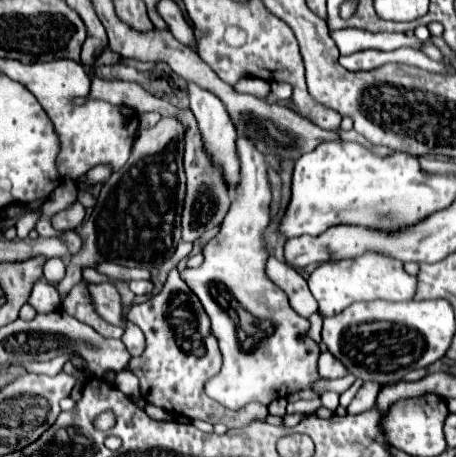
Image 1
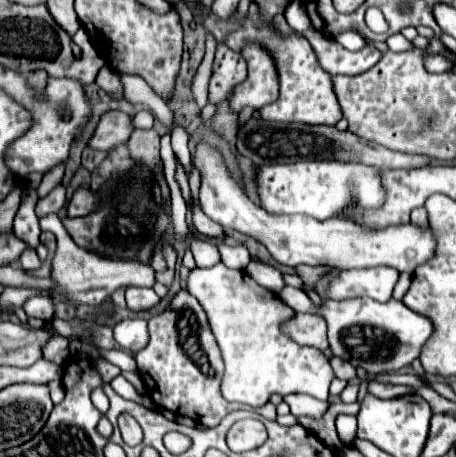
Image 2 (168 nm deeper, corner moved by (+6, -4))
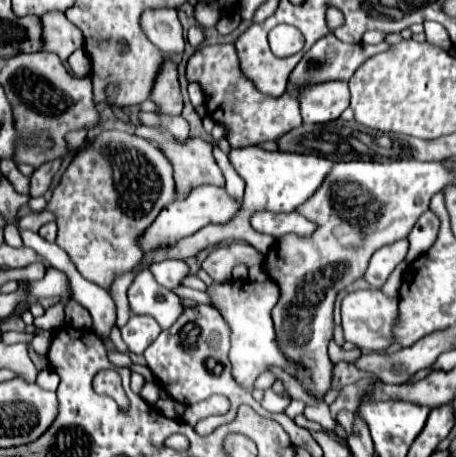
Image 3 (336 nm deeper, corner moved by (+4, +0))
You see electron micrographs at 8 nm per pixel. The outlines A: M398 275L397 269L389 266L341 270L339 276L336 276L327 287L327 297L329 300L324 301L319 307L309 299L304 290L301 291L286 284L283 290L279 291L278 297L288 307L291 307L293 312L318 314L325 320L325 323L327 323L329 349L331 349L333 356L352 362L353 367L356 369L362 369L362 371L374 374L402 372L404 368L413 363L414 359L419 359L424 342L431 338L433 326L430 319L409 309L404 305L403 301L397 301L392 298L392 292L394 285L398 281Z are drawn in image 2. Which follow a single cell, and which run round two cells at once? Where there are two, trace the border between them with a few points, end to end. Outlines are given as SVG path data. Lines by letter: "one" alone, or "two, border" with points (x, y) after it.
A: two, border (391, 298), (380, 301), (367, 296), (355, 296), (329, 300)

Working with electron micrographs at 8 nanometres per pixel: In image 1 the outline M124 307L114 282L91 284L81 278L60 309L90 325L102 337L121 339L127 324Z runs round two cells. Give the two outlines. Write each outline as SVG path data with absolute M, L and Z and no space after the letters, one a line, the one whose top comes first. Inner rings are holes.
M81 278L80 282L72 287L65 302L61 302L60 309L90 325L102 337L121 339L125 329L111 325L104 315L96 311L92 296L89 295L90 287L91 282Z
M110 280L106 283L91 284L89 295L92 296L96 311L104 315L107 322L125 329L127 324L127 319L124 318L125 304L114 282Z

